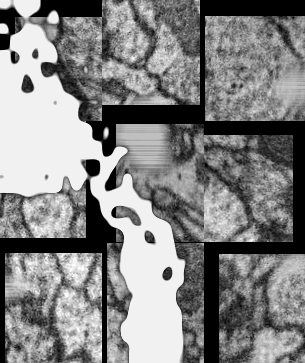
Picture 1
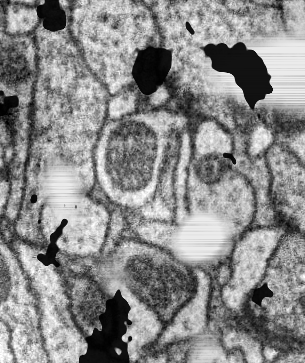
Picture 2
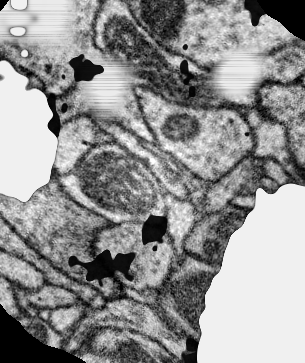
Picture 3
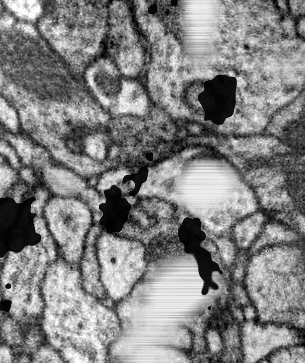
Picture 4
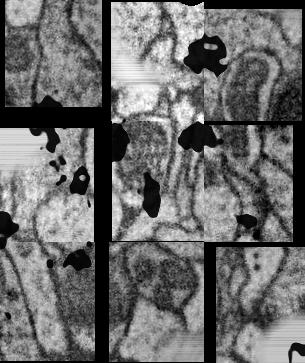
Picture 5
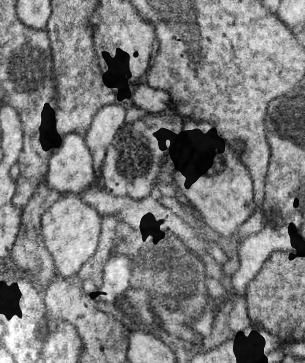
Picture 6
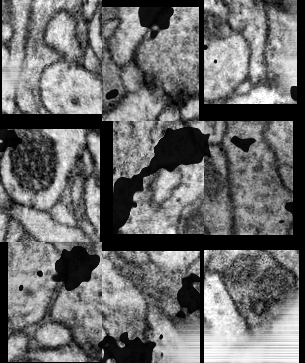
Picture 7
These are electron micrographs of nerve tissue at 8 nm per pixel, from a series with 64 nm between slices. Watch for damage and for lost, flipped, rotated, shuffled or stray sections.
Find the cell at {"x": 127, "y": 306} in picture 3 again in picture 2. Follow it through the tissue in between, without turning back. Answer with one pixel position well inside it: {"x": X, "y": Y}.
{"x": 72, "y": 357}

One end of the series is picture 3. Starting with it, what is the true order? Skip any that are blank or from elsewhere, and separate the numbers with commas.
3, 5, 2, 7, 6, 1, 4

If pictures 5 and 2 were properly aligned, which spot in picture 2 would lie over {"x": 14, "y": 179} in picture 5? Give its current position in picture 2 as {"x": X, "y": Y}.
{"x": 22, "y": 172}

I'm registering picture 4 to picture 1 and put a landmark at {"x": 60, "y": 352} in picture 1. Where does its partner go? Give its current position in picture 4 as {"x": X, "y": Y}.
{"x": 50, "y": 333}

